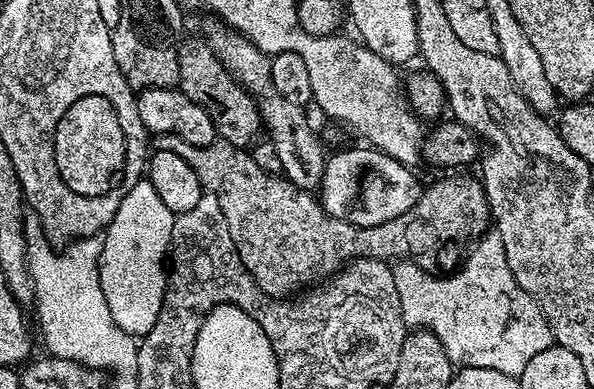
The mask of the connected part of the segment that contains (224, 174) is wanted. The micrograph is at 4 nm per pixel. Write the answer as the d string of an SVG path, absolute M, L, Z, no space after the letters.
M158 136L154 140L154 148L158 152L170 150L178 154L178 158L186 158L186 162L190 162L190 170L198 174L201 189L218 198L218 206L222 206L222 214L226 217L226 226L230 226L230 238L234 238L234 246L238 250L238 258L242 258L242 266L246 266L254 282L268 296L288 298L301 290L311 289L335 276L345 264L350 264L357 258L411 262L433 274L441 270L452 270L457 267L458 262L465 259L469 249L490 228L488 196L484 193L483 183L477 177L475 180L472 176L460 176L464 174L445 175L448 176L445 180L436 180L429 188L427 185L421 191L418 202L414 202L414 206L410 206L406 214L398 214L398 218L382 222L382 226L363 228L342 218L329 216L309 189L294 186L283 175L262 170L262 166L254 162L251 151L228 144L225 140L217 138L210 146L195 148L190 146L190 142L182 142L182 138Z

